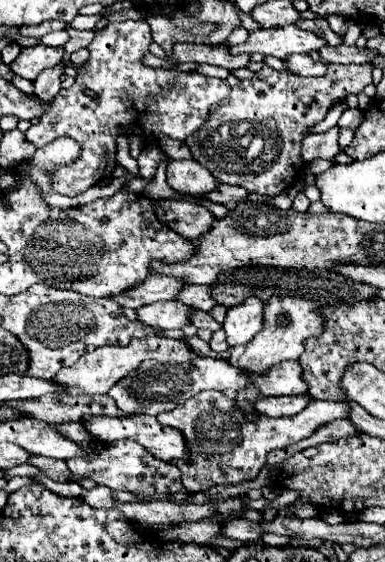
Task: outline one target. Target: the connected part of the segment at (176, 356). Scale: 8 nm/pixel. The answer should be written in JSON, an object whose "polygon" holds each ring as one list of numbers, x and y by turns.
{"polygon":[[148,336,142,340,132,340,128,346,102,346,94,352,84,354,74,366,62,368,54,382,64,386,68,394,106,394,122,376,128,376,142,360,158,360,158,362,170,362,170,364,182,364,190,362,194,358,194,350,184,342,184,340,174,340,174,338,164,338,164,336]]}

